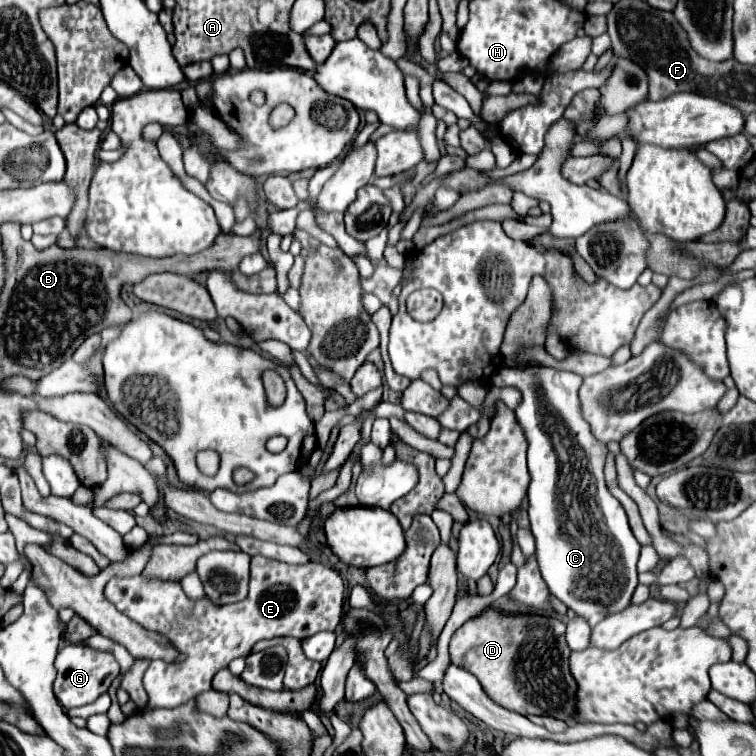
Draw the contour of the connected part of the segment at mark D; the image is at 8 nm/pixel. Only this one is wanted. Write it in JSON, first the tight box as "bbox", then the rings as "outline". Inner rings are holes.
{"bbox":[450,609,578,725],"outline":[[[488,609],[454,633],[450,659],[478,677],[484,691],[498,705],[520,715],[546,715],[572,725],[576,723],[578,687],[570,673],[570,649],[566,639],[562,639],[564,631],[566,625],[560,617],[504,617]]]}

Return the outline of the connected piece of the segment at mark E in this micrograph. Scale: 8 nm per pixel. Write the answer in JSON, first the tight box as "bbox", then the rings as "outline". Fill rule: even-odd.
{"bbox":[104,557,344,707],"outline":[[[252,557],[248,597],[232,605],[218,607],[208,597],[202,597],[196,601],[188,599],[178,581],[148,577],[144,573],[138,573],[132,577],[112,577],[106,583],[104,595],[120,613],[124,613],[126,617],[142,625],[144,629],[166,637],[180,653],[188,655],[186,663],[178,663],[174,672],[166,668],[165,664],[157,664],[157,660],[154,660],[143,676],[143,686],[148,693],[148,705],[150,707],[174,707],[174,705],[180,705],[184,701],[198,697],[204,691],[210,691],[212,689],[210,681],[216,675],[216,671],[228,667],[232,659],[248,655],[252,647],[262,639],[274,639],[274,637],[284,637],[284,635],[306,639],[318,631],[334,631],[342,617],[344,581],[334,569],[322,563],[288,565],[280,561],[266,561],[266,557]]]}

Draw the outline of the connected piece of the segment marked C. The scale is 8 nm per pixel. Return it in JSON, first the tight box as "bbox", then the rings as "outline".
{"bbox":[490,363,640,627],"outline":[[[532,363],[530,367],[520,369],[502,367],[492,375],[490,383],[494,387],[514,387],[522,393],[522,401],[516,405],[514,413],[528,439],[528,471],[532,477],[528,485],[528,513],[530,529],[536,539],[536,559],[542,579],[556,599],[596,627],[604,617],[630,607],[632,593],[638,585],[636,561],[640,555],[640,543],[632,535],[624,507],[606,487],[604,459],[608,449],[604,443],[596,441],[590,425],[582,417],[578,399],[582,377],[570,371],[558,371]]]}

